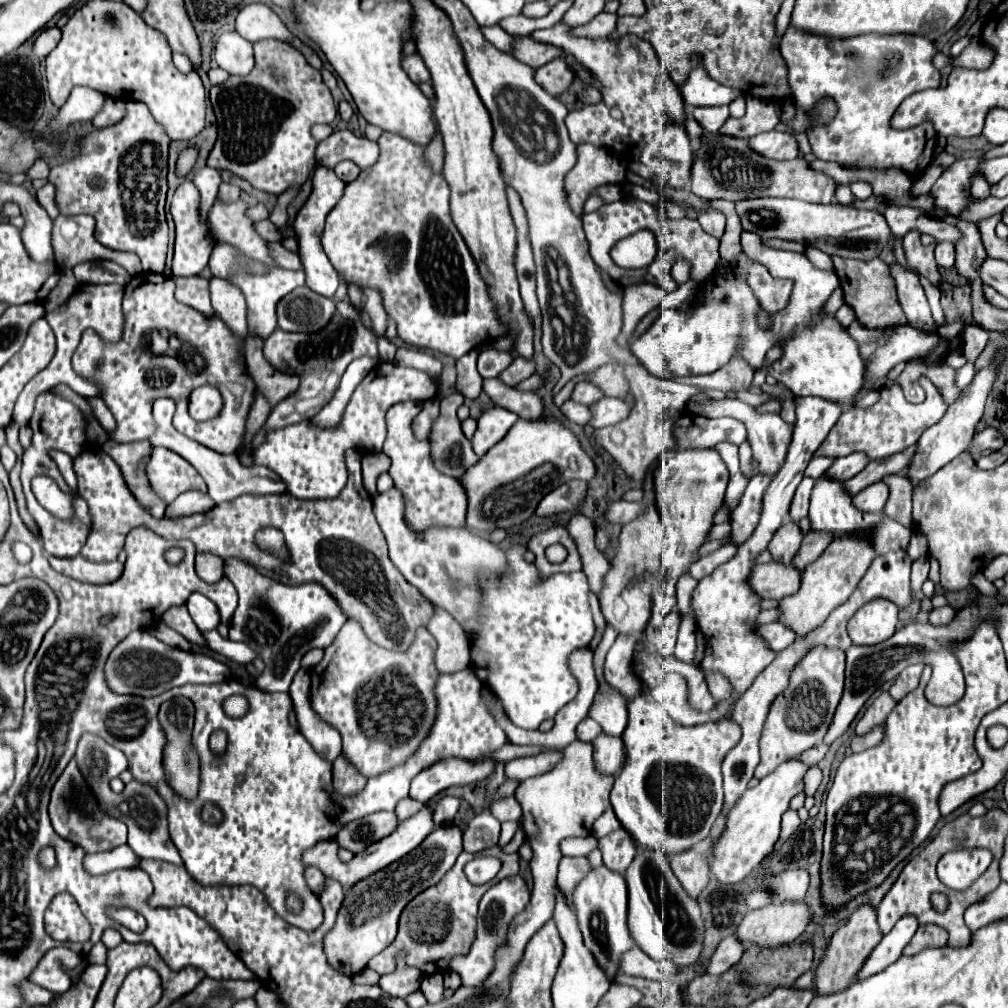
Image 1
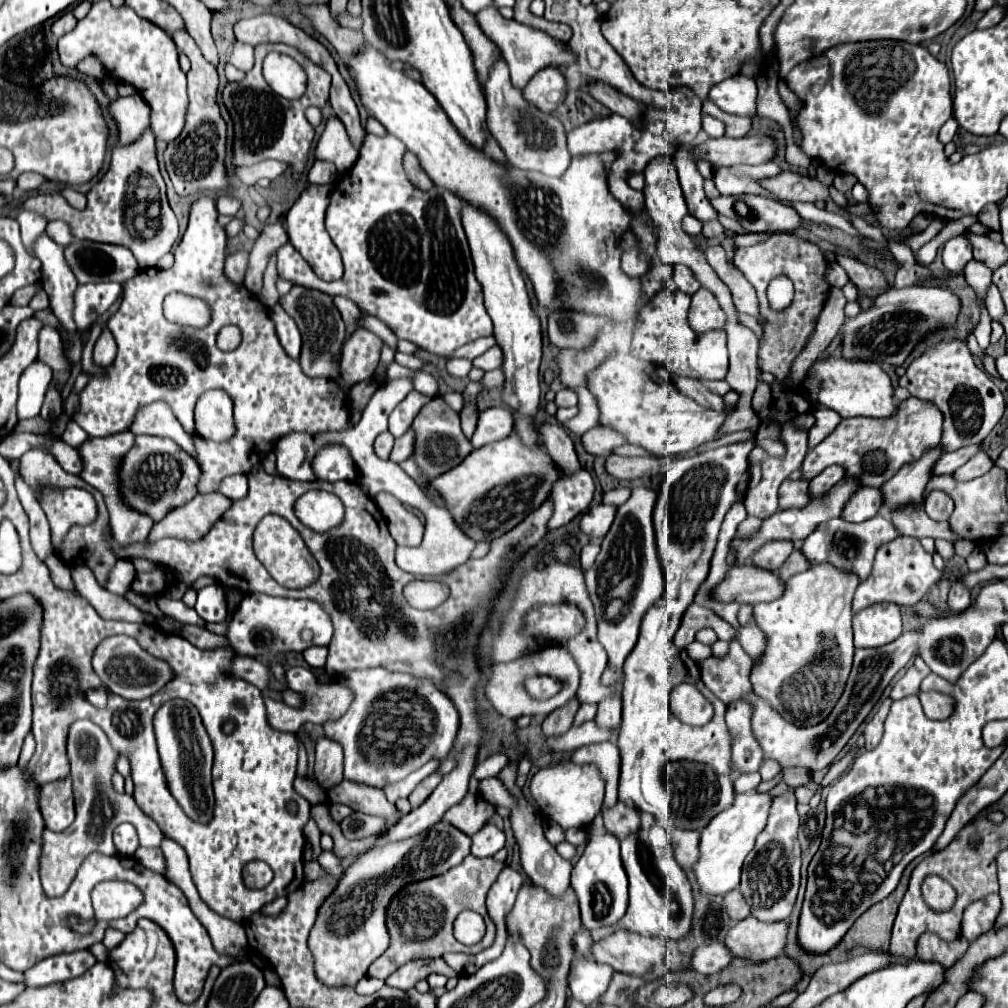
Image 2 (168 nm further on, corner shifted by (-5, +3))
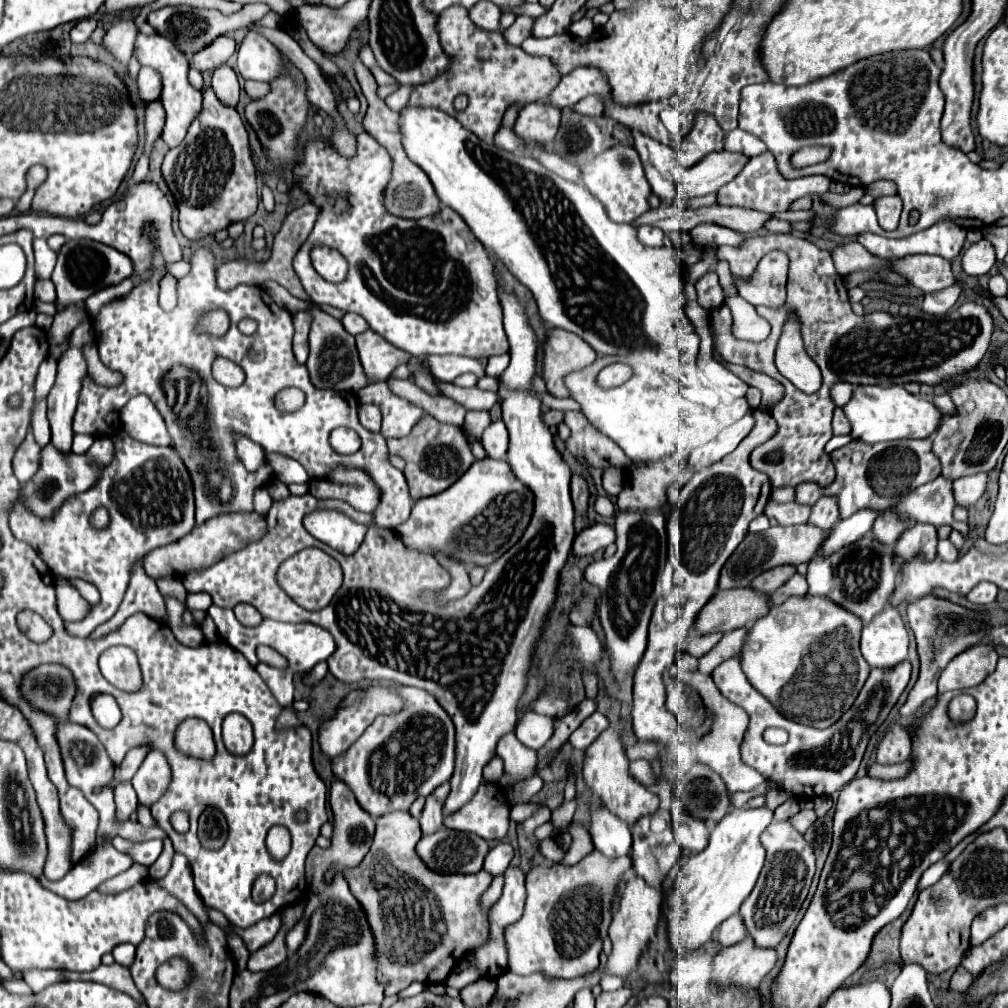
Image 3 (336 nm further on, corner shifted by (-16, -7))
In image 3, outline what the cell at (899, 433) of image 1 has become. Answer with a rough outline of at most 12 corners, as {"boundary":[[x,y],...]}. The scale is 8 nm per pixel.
{"boundary":[[928,438],[852,440],[830,456],[828,488],[796,486],[812,506],[838,496],[840,518],[882,512],[940,476]]}

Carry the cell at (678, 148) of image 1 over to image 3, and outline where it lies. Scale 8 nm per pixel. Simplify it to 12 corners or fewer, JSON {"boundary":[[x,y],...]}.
{"boundary":[[718,224],[690,230],[694,244],[742,244],[744,236]]}

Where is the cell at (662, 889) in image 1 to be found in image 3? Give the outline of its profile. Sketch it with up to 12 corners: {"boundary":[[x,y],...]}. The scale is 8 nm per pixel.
{"boundary":[[634,826],[632,868],[660,888],[680,860],[674,834]]}

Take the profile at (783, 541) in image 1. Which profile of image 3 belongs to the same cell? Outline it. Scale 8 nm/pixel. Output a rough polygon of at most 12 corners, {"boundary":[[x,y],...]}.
{"boundary":[[796,566],[770,568],[752,582],[756,590],[766,594],[788,582]]}

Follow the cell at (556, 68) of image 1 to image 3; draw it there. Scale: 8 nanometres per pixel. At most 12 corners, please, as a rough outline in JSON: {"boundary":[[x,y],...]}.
{"boundary":[[532,102],[514,130],[528,142],[550,144],[558,132],[558,106]]}

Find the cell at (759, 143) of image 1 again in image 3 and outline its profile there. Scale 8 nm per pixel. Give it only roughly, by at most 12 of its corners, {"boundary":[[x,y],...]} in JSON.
{"boundary":[[712,152],[680,180],[688,198],[718,192],[748,156]]}

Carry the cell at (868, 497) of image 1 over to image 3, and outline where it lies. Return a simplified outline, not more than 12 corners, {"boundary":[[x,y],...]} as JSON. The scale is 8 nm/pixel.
{"boundary":[[870,508],[840,520],[820,552],[840,550],[870,534],[878,512]]}

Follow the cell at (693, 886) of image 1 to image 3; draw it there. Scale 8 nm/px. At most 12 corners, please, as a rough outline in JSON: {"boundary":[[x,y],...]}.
{"boundary":[[672,800],[674,836],[688,854],[708,846],[710,828]]}

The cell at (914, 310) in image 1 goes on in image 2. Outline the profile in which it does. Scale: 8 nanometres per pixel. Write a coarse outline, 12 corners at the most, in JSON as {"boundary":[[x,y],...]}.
{"boundary":[[959,340],[933,344],[899,386],[943,412],[943,452],[981,444],[1001,390]]}

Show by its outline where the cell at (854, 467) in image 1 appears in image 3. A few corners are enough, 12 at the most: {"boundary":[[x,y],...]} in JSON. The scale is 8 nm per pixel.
{"boundary":[[822,496],[812,506],[808,522],[830,530],[840,520],[834,496]]}

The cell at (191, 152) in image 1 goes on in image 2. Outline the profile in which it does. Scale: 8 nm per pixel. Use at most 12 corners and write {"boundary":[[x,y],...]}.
{"boundary":[[193,38],[185,128],[165,148],[179,198],[225,192],[227,124],[217,70]]}

